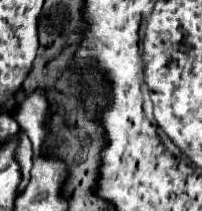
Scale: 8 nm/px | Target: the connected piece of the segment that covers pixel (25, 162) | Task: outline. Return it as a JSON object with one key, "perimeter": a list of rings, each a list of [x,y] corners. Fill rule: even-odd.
{"perimeter":[[[21,130],[21,136],[19,136],[19,148],[17,148],[17,162],[21,166],[21,174],[23,174],[23,186],[25,188],[25,182],[29,182],[29,170],[31,170],[31,164],[33,164],[33,154],[31,154],[31,140],[27,138],[25,130]]]}

